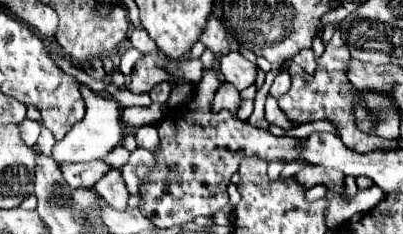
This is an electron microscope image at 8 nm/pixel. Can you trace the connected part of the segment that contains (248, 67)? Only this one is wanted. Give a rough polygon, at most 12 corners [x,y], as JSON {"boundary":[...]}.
{"boundary":[[228,52],[220,64],[224,78],[238,90],[256,80],[256,64],[240,52]]}

